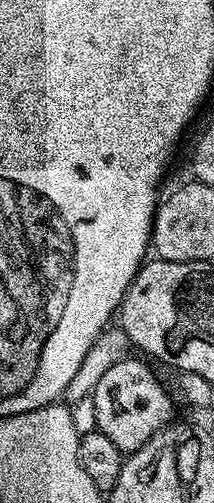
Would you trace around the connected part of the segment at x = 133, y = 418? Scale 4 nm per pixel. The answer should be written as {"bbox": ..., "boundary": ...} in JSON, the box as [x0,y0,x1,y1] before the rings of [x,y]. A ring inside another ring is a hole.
{"bbox":[90,358,174,454],"boundary":[[[129,358],[110,366],[110,370],[102,375],[102,380],[90,393],[92,412],[96,415],[95,427],[102,434],[106,434],[106,438],[110,438],[110,442],[114,442],[114,446],[118,446],[118,450],[125,454],[137,452],[151,436],[174,420],[173,397],[170,392],[168,397],[163,382],[152,373],[153,365],[140,360]]]}

